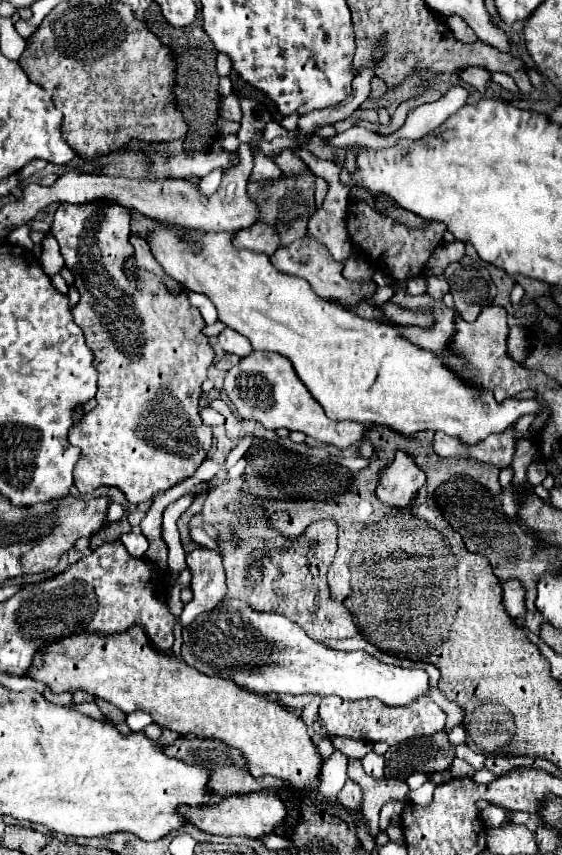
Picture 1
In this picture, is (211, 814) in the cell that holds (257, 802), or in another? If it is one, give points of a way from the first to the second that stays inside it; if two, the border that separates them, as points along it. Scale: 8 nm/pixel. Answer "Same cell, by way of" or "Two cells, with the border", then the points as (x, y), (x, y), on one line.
Same cell, by way of (219, 817)

